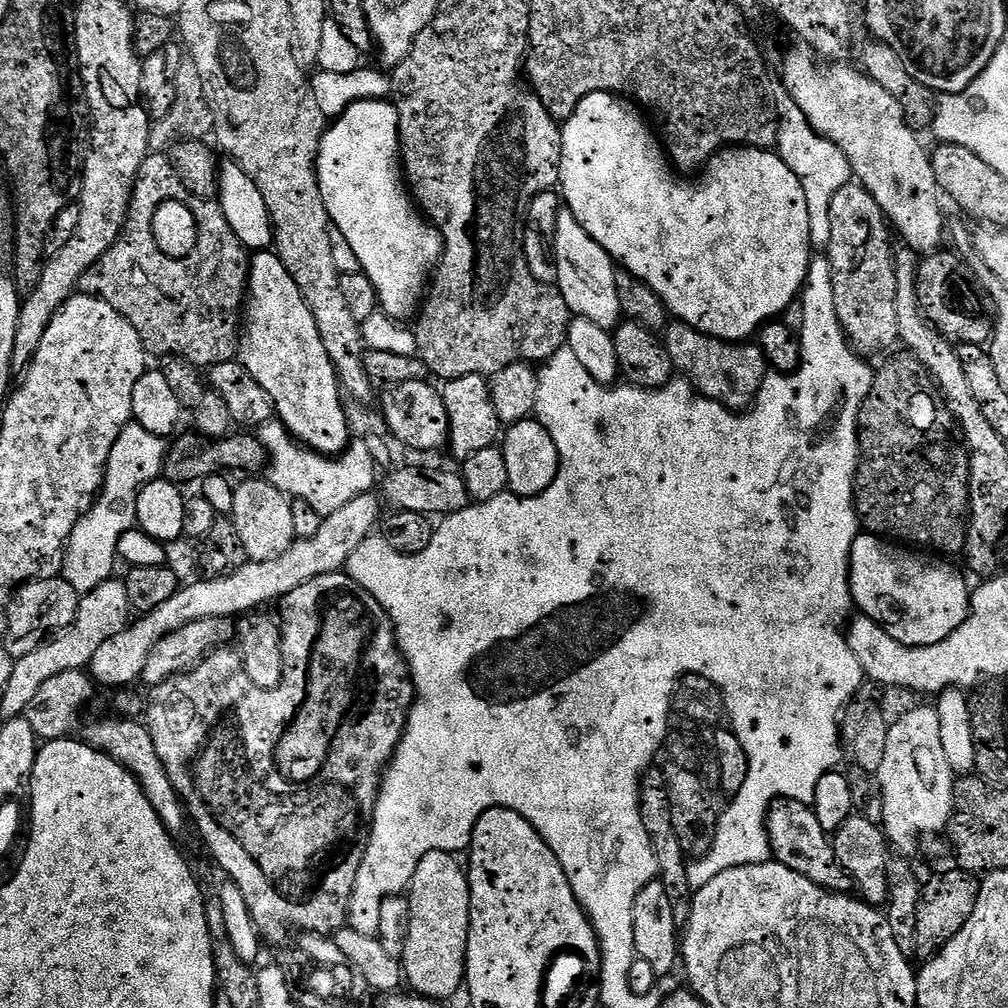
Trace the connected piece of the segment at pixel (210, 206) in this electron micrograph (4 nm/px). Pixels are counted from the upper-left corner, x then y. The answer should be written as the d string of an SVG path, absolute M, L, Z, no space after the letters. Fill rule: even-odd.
M149 152L142 162L142 170L132 188L128 223L114 242L114 246L110 246L110 250L106 250L106 254L102 254L102 258L98 258L98 262L94 262L94 266L90 266L86 274L82 274L79 291L118 310L118 314L122 314L122 318L126 318L126 322L130 322L134 330L138 330L145 353L152 355L153 352L156 358L181 356L191 364L207 370L213 364L237 359L242 335L242 309L245 307L248 291L249 263L249 249L244 247L238 234L230 230L230 222L226 222L226 214L222 214L219 199L198 198L198 194L186 190L186 182L178 178L178 170L174 170L171 155ZM167 200L184 201L196 216L198 240L188 257L167 257L155 245L154 212Z

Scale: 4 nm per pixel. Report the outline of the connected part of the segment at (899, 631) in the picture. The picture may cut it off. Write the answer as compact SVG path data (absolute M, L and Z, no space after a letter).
M876 534L865 535L857 535L848 565L853 605L881 624L890 638L908 648L934 646L950 638L968 617L970 587L967 582L948 565L951 563L947 559L909 550Z

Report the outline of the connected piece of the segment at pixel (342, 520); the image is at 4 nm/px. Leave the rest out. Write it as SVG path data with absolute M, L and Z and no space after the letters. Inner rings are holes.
M369 494L346 502L342 510L334 510L334 514L323 517L318 534L297 539L296 543L290 546L290 550L286 550L286 554L278 558L254 560L226 576L203 578L204 580L196 580L193 584L185 583L174 594L174 598L169 598L167 602L162 602L162 606L143 613L137 624L135 621L123 632L114 634L114 638L109 638L94 653L90 665L90 675L93 681L100 686L106 684L112 688L111 690L122 690L127 686L132 686L135 680L139 681L143 677L146 670L146 658L150 658L150 650L154 650L154 646L158 646L158 642L162 642L166 634L190 622L198 622L202 618L222 620L243 617L253 610L263 609L260 607L270 603L271 600L273 602L283 600L286 594L290 594L290 590L298 590L302 582L310 582L310 578L318 578L318 574L341 571L347 565L350 554L354 554L354 550L362 546L362 542L367 540L375 529L372 527L375 524L377 527L381 519L381 497L377 496Z

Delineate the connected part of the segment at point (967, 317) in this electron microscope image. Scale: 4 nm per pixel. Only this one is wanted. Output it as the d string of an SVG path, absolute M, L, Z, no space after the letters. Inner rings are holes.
M937 250L916 266L916 293L922 314L953 344L987 345L992 338L994 313L986 303L984 285L972 276L969 261L955 251Z

